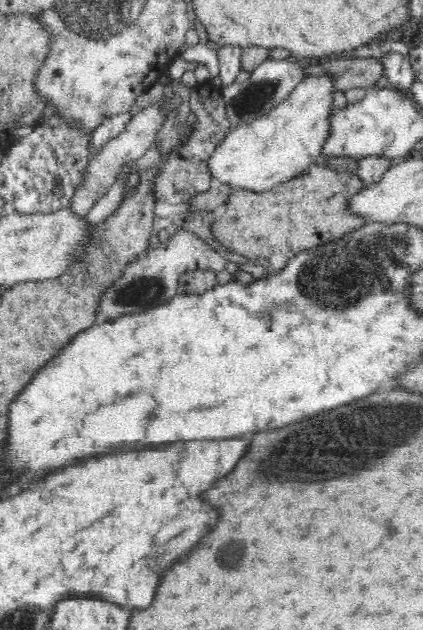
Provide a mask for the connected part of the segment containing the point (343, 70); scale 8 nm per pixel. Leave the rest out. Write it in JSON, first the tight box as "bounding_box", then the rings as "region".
{"bounding_box":[303,57,385,91],"region":[[[331,57],[320,61],[317,65],[303,68],[305,76],[317,73],[329,73],[336,80],[337,90],[346,91],[351,88],[364,90],[383,84],[385,65],[376,58],[336,58]]]}

